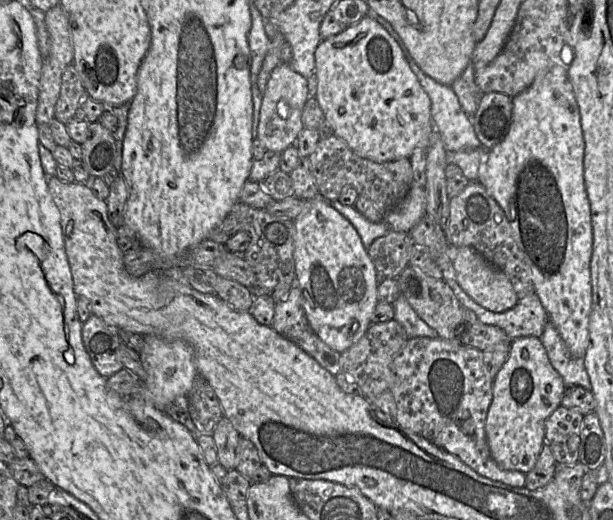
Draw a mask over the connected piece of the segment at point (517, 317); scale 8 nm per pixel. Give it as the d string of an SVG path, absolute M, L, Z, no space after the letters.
M450 278L445 282L460 303L477 315L479 322L501 328L510 339L528 336L539 338L546 324L550 322L537 294L519 299L517 304L507 311L495 313L477 304L465 293L455 278Z

